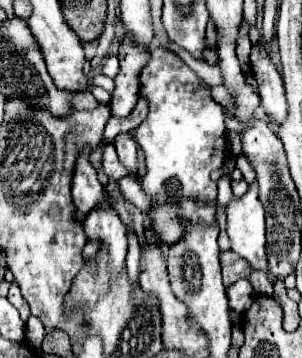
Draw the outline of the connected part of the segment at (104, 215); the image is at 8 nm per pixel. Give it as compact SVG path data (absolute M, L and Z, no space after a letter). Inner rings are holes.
M97 209L85 219L85 235L89 239L99 239L109 245L109 267L115 277L125 265L127 255L127 227L121 223L115 209Z

